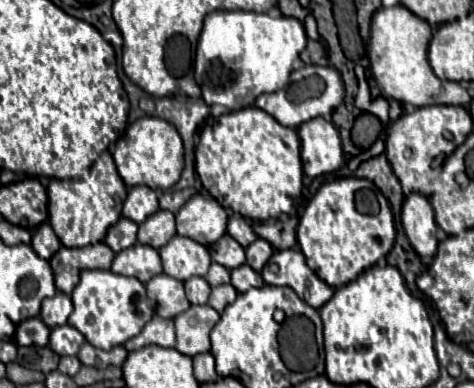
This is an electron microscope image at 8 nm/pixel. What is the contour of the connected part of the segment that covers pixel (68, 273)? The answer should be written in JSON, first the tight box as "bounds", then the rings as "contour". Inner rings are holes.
{"bounds":[49,244,115,294],"contour":[[[89,244],[83,248],[65,248],[61,246],[59,252],[49,260],[53,274],[55,274],[55,284],[57,290],[71,294],[71,290],[77,284],[79,270],[83,268],[99,268],[99,270],[109,270],[113,264],[115,252],[105,244]]]}

